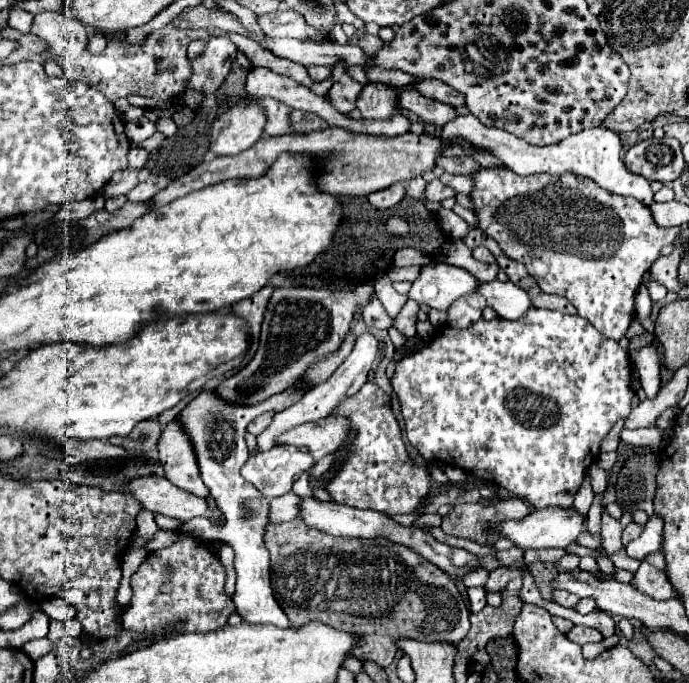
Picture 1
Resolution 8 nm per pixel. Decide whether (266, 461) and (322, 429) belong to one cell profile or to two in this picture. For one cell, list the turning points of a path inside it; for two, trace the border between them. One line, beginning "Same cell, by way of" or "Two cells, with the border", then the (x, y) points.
Two cells, with the border (274, 445), (294, 446), (295, 448), (298, 448), (300, 450), (305, 450), (306, 453), (309, 453), (313, 457), (313, 460), (315, 462)

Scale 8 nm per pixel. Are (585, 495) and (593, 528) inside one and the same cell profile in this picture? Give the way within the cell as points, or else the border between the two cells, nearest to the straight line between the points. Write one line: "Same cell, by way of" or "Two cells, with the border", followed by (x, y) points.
Two cells, with the border (587, 518), (588, 512), (590, 510), (590, 507), (596, 494)

